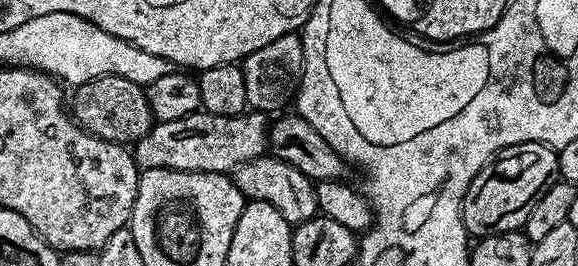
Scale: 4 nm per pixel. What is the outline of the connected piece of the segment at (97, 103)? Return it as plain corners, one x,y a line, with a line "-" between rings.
98,76
77,85
73,89
74,97
69,97
68,111
75,124
96,138
106,140
110,144
133,146
137,144
156,121
148,106
146,89
136,82
128,82
128,78
119,76

